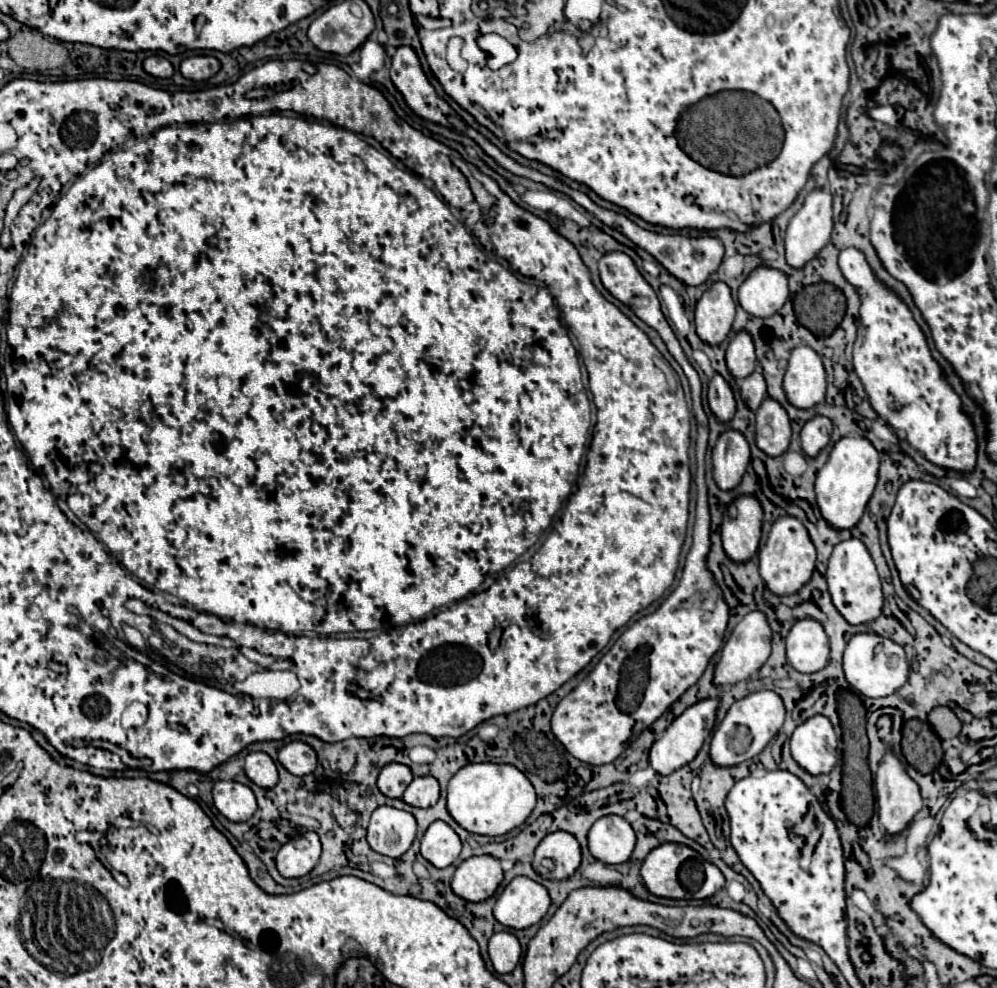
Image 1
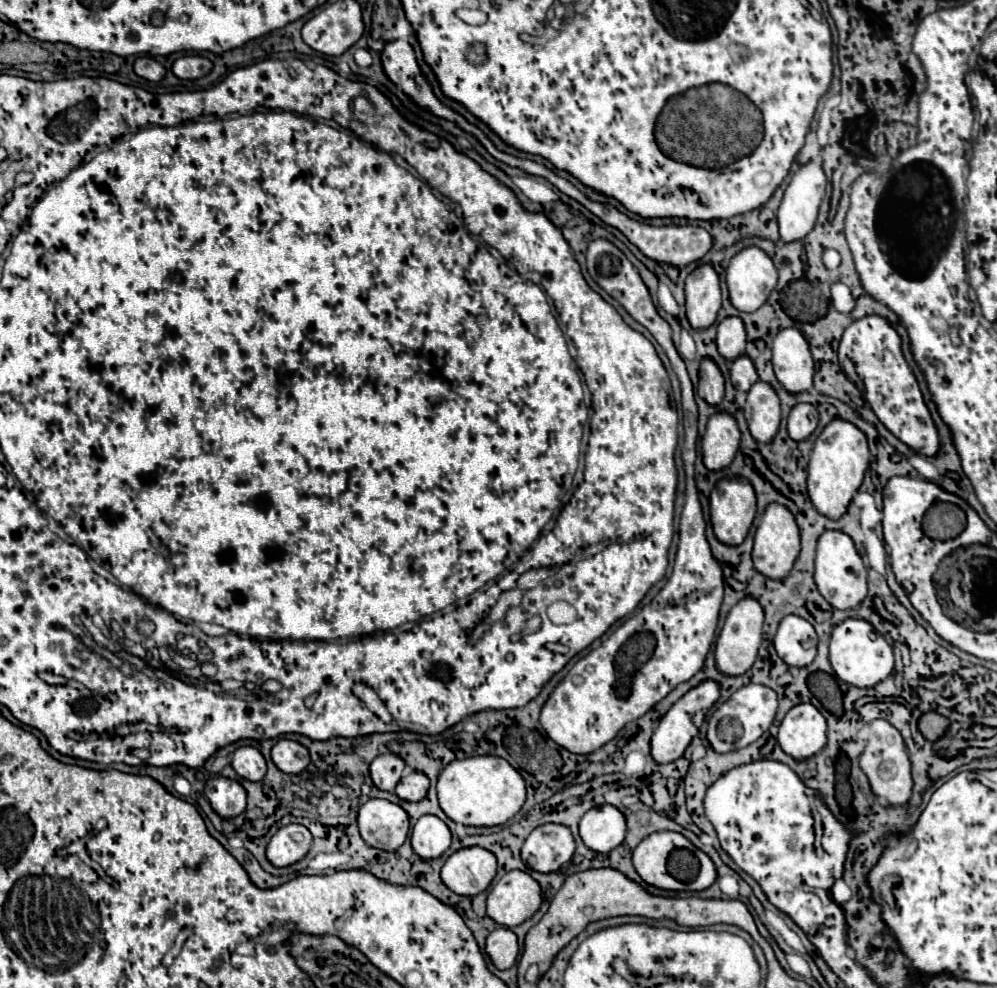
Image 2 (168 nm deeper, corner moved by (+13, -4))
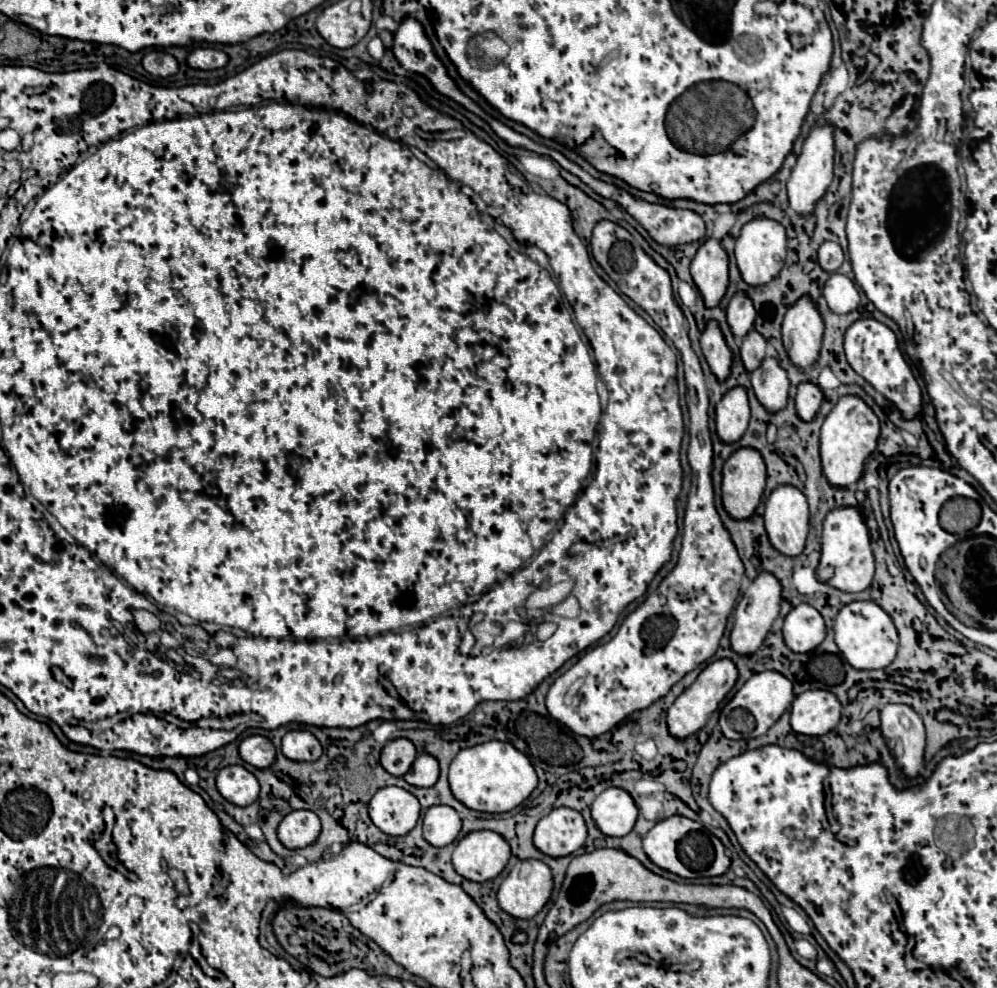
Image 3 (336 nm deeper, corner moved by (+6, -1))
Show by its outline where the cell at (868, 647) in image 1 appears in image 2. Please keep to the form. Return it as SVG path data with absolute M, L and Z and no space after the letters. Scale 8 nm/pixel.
M846 619L834 627L834 633L830 639L830 665L840 681L860 689L870 689L892 675L894 651L886 643L886 639L874 631L874 627L868 621Z

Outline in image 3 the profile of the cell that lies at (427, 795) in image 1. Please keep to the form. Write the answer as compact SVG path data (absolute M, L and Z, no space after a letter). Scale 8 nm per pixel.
M419 754L413 762L413 766L409 768L409 772L403 776L409 784L413 786L421 786L421 788L427 788L427 786L433 786L439 778L439 762L435 756L431 754Z

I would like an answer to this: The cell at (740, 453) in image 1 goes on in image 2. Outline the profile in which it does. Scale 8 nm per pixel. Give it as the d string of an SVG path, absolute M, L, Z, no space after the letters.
M716 413L706 425L702 437L702 461L708 471L718 471L728 467L738 451L740 431L732 415Z

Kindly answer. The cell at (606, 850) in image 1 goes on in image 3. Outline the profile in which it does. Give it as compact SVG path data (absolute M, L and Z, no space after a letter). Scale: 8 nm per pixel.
M623 788L603 790L595 798L591 814L605 836L625 836L637 822L637 806L631 794Z

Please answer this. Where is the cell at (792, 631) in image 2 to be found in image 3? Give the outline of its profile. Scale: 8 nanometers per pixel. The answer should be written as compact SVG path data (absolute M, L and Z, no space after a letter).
M809 604L795 606L783 624L785 644L793 652L811 652L825 638L825 622L823 616Z

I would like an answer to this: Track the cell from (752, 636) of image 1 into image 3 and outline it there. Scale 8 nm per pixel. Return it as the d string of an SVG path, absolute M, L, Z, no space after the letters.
M759 572L759 576L751 582L743 598L735 608L735 624L731 630L731 648L739 654L753 654L765 640L767 632L771 630L773 620L779 616L779 602L781 602L781 584L771 576L771 572Z

